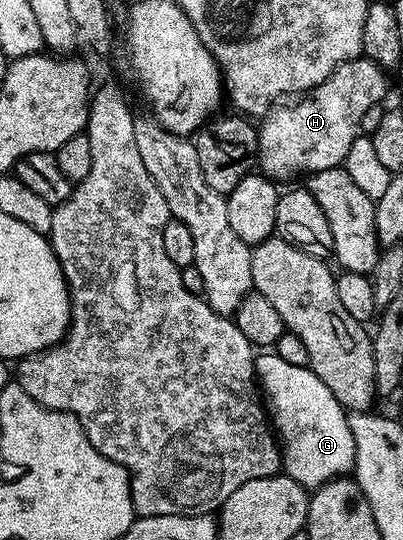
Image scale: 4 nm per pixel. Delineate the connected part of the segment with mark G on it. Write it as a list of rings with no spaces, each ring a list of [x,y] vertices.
[[[268,350],[255,357],[256,379],[259,391],[266,401],[267,411],[270,413],[270,424],[278,437],[278,443],[282,449],[282,472],[295,482],[298,482],[307,490],[315,490],[326,482],[335,480],[337,476],[343,476],[353,471],[356,463],[354,435],[347,426],[348,412],[326,390],[326,382],[312,373],[312,369],[302,366],[290,366],[290,362],[278,358],[275,351]]]

